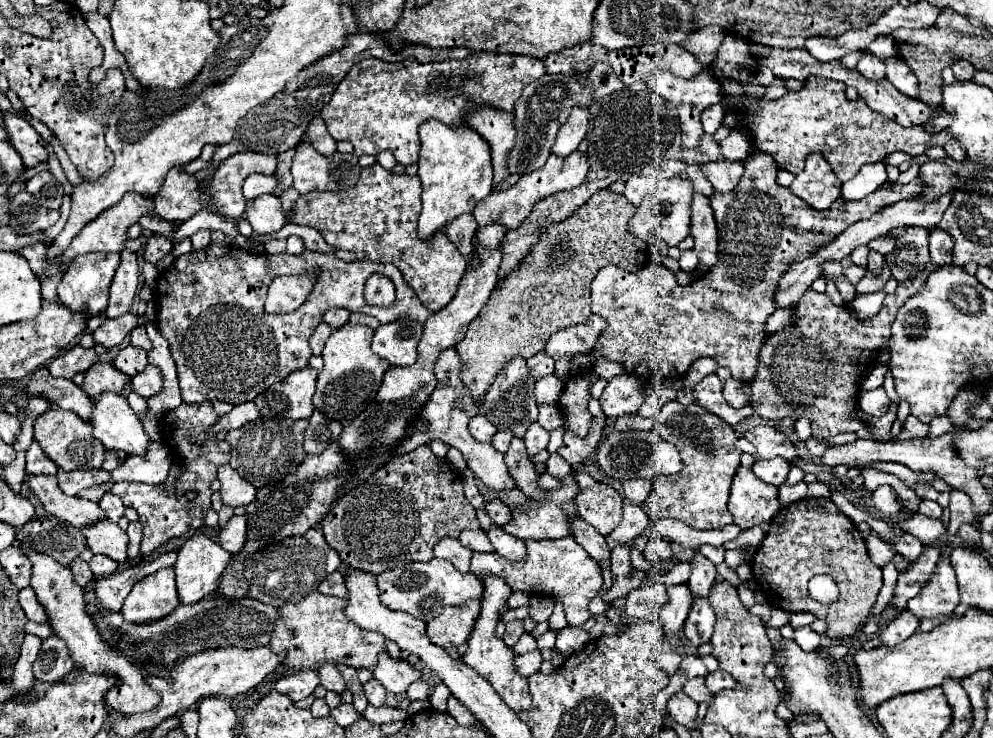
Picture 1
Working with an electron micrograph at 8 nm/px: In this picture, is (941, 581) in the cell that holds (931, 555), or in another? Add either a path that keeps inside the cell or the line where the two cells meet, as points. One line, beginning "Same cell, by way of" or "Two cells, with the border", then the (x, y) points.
Two cells, with the border (907, 609), (908, 600), (914, 598), (922, 589), (922, 586), (936, 572), (942, 550)

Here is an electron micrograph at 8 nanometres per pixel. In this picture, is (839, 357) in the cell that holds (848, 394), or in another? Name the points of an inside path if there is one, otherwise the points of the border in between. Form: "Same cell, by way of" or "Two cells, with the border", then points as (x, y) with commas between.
Same cell, by way of (844, 376)

